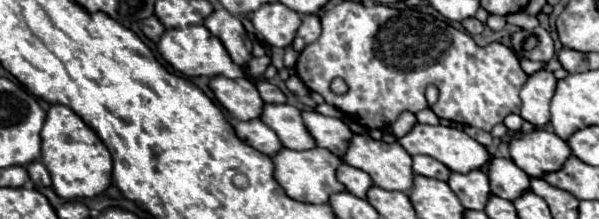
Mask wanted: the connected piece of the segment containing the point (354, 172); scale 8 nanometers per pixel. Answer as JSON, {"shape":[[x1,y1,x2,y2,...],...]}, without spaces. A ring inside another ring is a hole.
{"shape":[[342,163,342,165,338,167,336,177,338,177,338,181,340,181,352,195,362,197,362,199,366,199,368,189,374,185,372,179,370,179,370,175,366,175,364,171,358,171,356,167,350,167,350,165,346,165,346,163]]}

